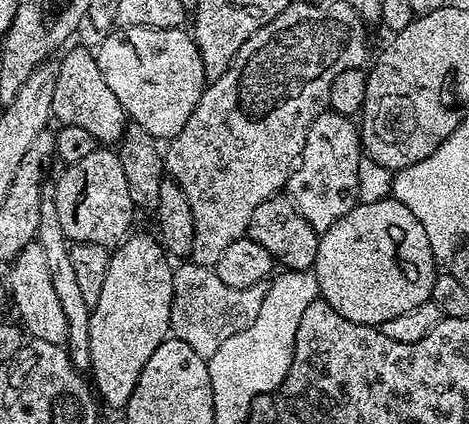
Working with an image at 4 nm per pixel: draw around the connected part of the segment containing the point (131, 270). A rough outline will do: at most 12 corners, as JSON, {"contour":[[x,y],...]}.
{"contour":[[154,233],[114,247],[89,320],[98,397],[129,404],[172,333]]}

